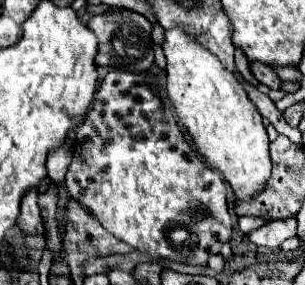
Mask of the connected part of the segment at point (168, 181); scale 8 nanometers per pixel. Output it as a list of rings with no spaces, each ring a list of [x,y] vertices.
[[[111,70],[99,84],[89,112],[77,126],[75,156],[67,170],[65,184],[71,196],[83,202],[105,230],[155,258],[203,266],[209,256],[219,254],[223,242],[227,242],[233,232],[223,176],[207,166],[205,158],[177,126],[173,110],[163,108],[161,98],[133,72]]]

